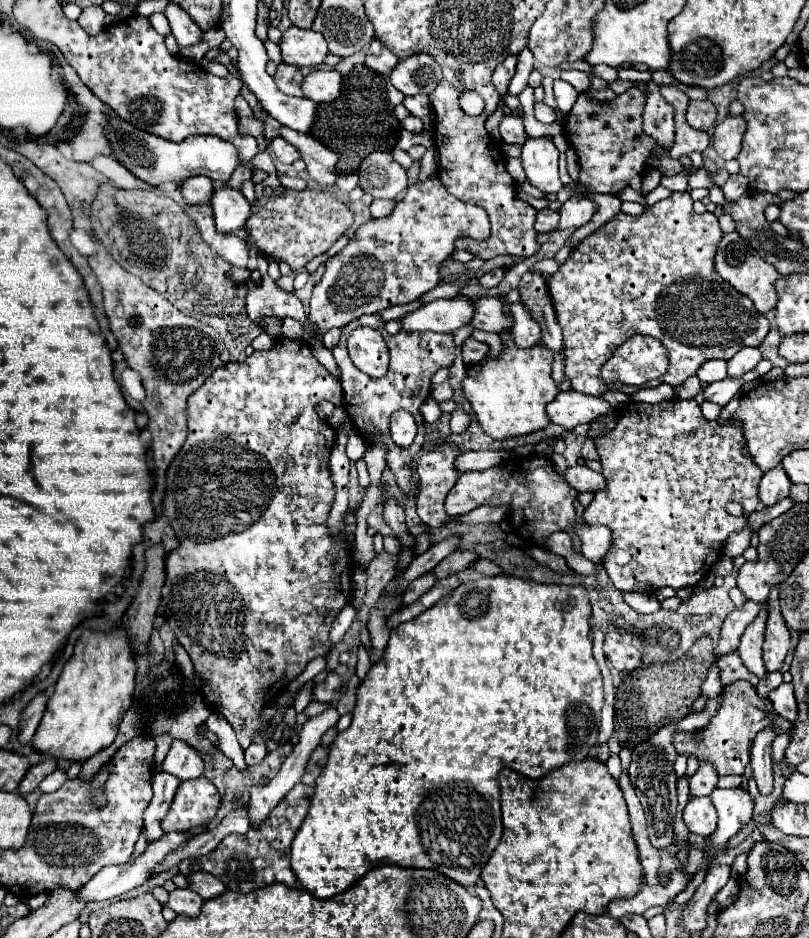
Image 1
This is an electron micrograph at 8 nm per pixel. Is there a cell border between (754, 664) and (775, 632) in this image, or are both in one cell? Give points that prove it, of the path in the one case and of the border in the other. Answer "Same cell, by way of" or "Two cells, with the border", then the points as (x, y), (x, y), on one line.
Two cells, with the border (766, 603), (768, 604), (768, 618), (764, 633), (762, 657), (764, 667), (767, 669), (768, 673)

